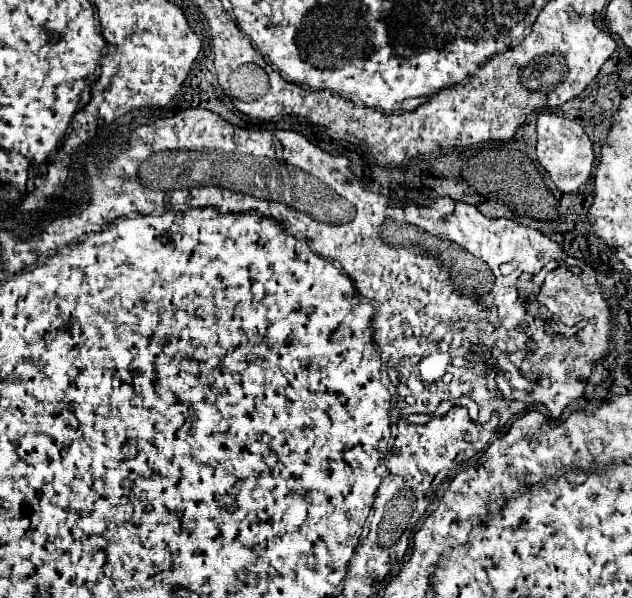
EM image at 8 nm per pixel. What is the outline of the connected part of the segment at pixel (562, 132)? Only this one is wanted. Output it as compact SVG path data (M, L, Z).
M540 114L536 122L538 130L538 140L536 140L536 154L552 182L558 186L558 190L566 194L578 194L580 188L590 180L592 176L592 162L594 162L594 152L592 152L592 142L584 128L574 122L560 118L556 114Z

